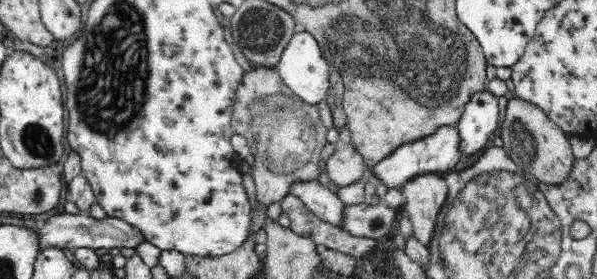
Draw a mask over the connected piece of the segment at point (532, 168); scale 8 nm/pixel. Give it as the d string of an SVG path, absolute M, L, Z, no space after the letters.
M519 98L509 100L505 108L505 120L499 128L499 136L503 138L503 150L507 152L507 156L511 156L511 160L521 166L525 174L531 174L537 184L543 182L559 186L569 178L577 158L573 156L573 146L567 140L567 132L559 130L535 104Z

